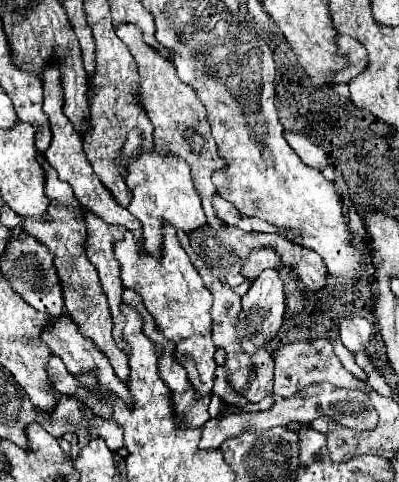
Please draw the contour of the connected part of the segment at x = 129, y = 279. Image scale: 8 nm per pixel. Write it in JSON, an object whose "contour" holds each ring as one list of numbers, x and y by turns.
{"contour":[[173,225,163,227,163,245,159,257,149,255,129,231,121,241,113,245,113,253,121,265,123,285,135,289,143,297,143,305,153,315,157,327,163,329,167,339,177,343,177,359,187,369,191,385,199,391,201,397,211,395,217,367,213,359,215,345,211,341,211,315,209,315,213,297,205,289,187,253,181,249]]}

